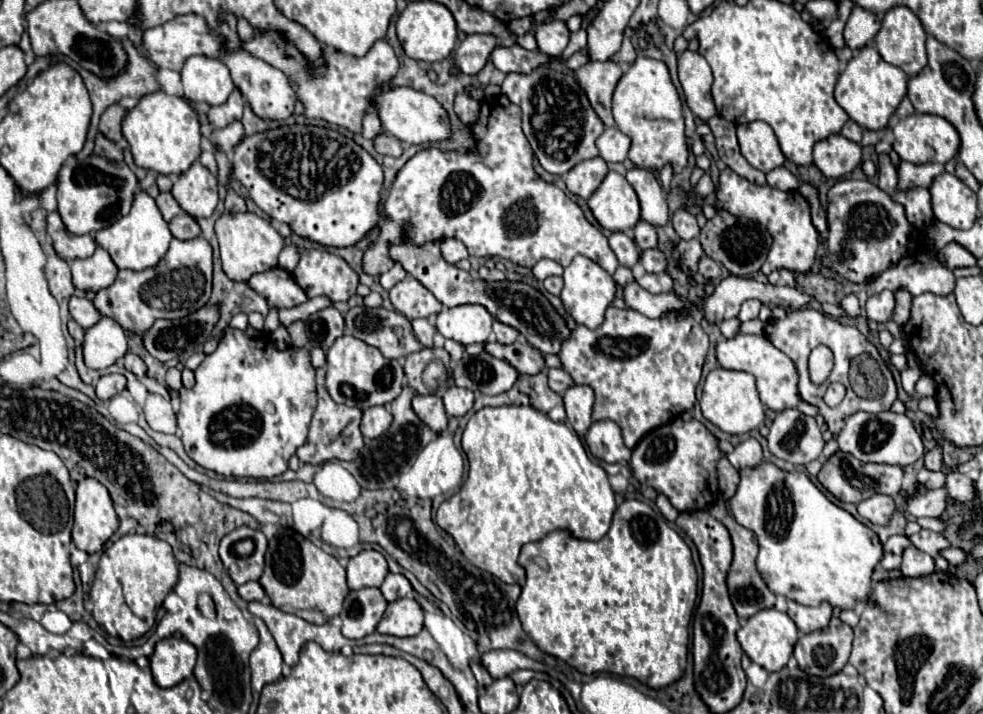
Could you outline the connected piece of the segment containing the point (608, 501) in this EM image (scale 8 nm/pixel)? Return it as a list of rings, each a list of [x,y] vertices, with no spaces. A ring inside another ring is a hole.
[[[531,406],[483,408],[483,410],[475,412],[475,414],[471,416],[471,420],[467,422],[467,428],[465,428],[463,438],[461,438],[461,446],[463,446],[467,458],[469,458],[469,476],[467,476],[465,484],[461,486],[461,490],[459,490],[455,496],[451,496],[449,500],[445,500],[443,506],[439,506],[439,510],[437,510],[437,514],[435,514],[435,520],[437,520],[437,524],[439,524],[447,534],[453,536],[453,540],[455,540],[455,544],[463,556],[469,560],[471,564],[475,564],[479,570],[491,572],[493,576],[497,576],[499,580],[503,580],[503,582],[507,582],[507,584],[519,584],[519,586],[523,586],[523,584],[525,584],[525,570],[523,570],[523,568],[519,566],[519,562],[517,562],[523,544],[527,544],[527,542],[539,542],[539,540],[543,540],[549,532],[559,530],[559,528],[569,530],[573,536],[585,538],[585,540],[601,540],[601,538],[607,534],[609,524],[611,524],[611,518],[613,518],[613,512],[615,512],[617,508],[615,494],[613,494],[613,490],[611,490],[611,486],[609,486],[609,476],[607,476],[607,472],[605,472],[601,466],[597,466],[597,464],[587,456],[581,438],[579,438],[577,432],[575,432],[573,428],[569,428],[567,424],[563,424],[563,422],[553,422],[545,412],[539,412],[539,410],[531,408]]]

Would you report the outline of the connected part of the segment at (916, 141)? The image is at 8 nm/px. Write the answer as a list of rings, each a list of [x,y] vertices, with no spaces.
[[[911,114],[905,120],[897,122],[893,134],[895,134],[893,150],[899,154],[901,160],[907,160],[911,164],[929,164],[929,162],[947,164],[951,158],[959,154],[961,146],[961,138],[955,126],[949,124],[945,118],[933,114]]]

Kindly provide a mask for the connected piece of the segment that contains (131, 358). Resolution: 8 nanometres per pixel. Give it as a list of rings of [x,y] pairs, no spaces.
[[[133,352],[125,354],[125,368],[136,376],[145,376],[145,372],[147,372],[145,362]]]

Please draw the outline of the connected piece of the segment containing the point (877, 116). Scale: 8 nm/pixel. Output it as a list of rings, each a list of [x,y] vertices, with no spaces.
[[[865,46],[857,56],[849,60],[847,68],[841,72],[835,86],[835,100],[861,128],[883,130],[901,100],[907,96],[907,80],[909,76],[901,68],[887,64],[873,46]]]

